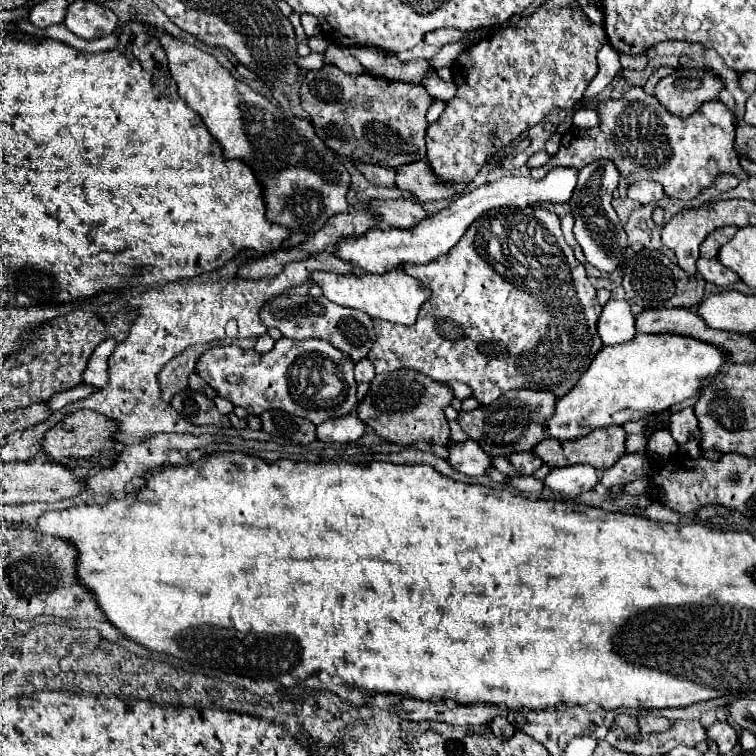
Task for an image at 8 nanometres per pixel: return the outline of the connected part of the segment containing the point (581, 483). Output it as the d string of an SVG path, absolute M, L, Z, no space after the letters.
M574 464L568 468L554 468L546 478L544 486L560 498L576 498L582 492L592 490L598 484L598 472L588 464Z

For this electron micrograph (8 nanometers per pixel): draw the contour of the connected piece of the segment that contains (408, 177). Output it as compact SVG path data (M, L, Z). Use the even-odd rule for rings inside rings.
M416 160L396 168L396 188L414 194L422 204L452 200L458 194L458 184L436 178L428 160Z

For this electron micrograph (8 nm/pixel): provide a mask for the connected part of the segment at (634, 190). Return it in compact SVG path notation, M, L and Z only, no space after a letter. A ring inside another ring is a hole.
M640 180L640 182L634 182L628 186L628 198L640 202L640 204L650 204L650 202L656 202L664 196L664 190L652 182L652 180Z

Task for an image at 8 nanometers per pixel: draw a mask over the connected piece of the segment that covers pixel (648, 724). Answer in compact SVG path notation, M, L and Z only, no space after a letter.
M640 716L640 734L654 734L654 732L664 732L672 726L668 718L654 718L654 716Z

